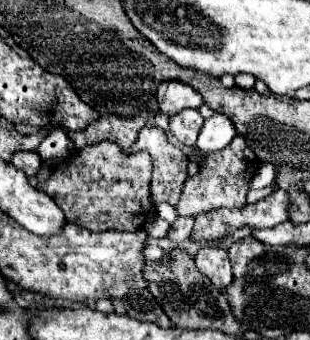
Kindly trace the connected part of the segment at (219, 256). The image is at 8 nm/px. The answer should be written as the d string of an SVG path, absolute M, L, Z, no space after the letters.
M203 246L195 256L195 264L199 272L205 274L215 288L225 290L231 284L233 270L231 270L231 260L227 256L227 250L217 246Z

